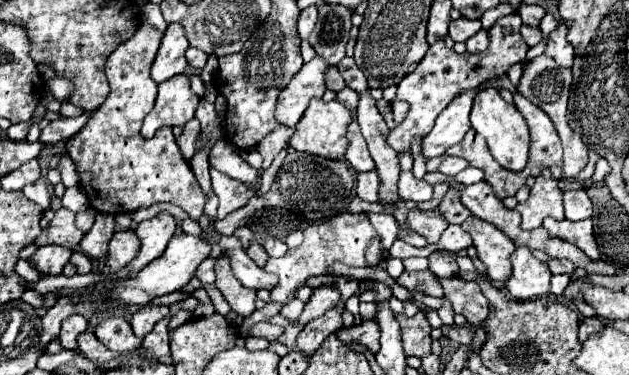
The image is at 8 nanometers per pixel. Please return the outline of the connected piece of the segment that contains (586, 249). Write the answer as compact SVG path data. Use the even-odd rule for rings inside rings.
M547 217L543 221L543 227L549 231L549 235L565 239L569 243L573 243L575 247L579 247L589 259L599 259L599 249L593 237L593 223L591 219L585 221L555 221L551 217Z

